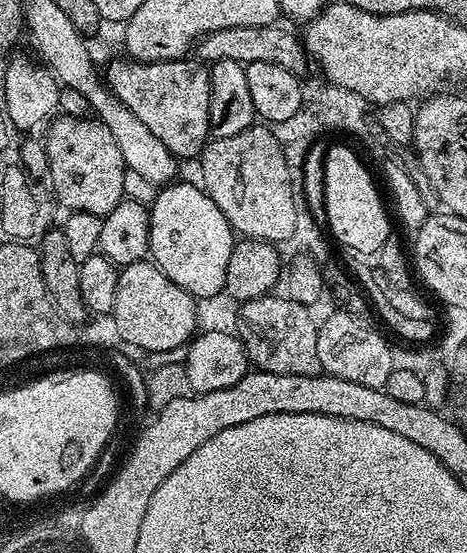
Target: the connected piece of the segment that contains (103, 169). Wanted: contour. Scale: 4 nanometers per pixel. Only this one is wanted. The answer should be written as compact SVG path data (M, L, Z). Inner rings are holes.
M62 114L57 118L48 124L49 136L44 137L43 144L48 159L47 179L53 182L58 201L70 212L109 215L125 198L123 177L127 168L115 138L96 117Z

